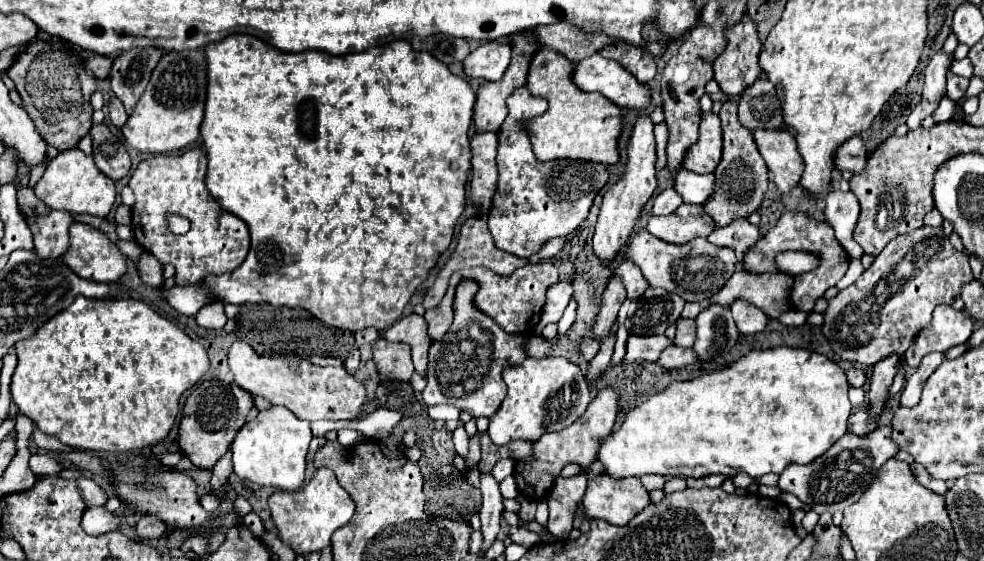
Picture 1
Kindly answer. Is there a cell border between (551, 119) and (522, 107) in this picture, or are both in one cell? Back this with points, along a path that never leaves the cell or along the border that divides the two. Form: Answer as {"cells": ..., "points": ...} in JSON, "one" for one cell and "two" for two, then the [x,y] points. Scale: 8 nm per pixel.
{"cells":"two","points":[[525,86],[532,96],[545,98],[548,103],[548,109],[541,116],[532,118],[530,121],[523,121],[523,129],[529,134],[530,140]]}

